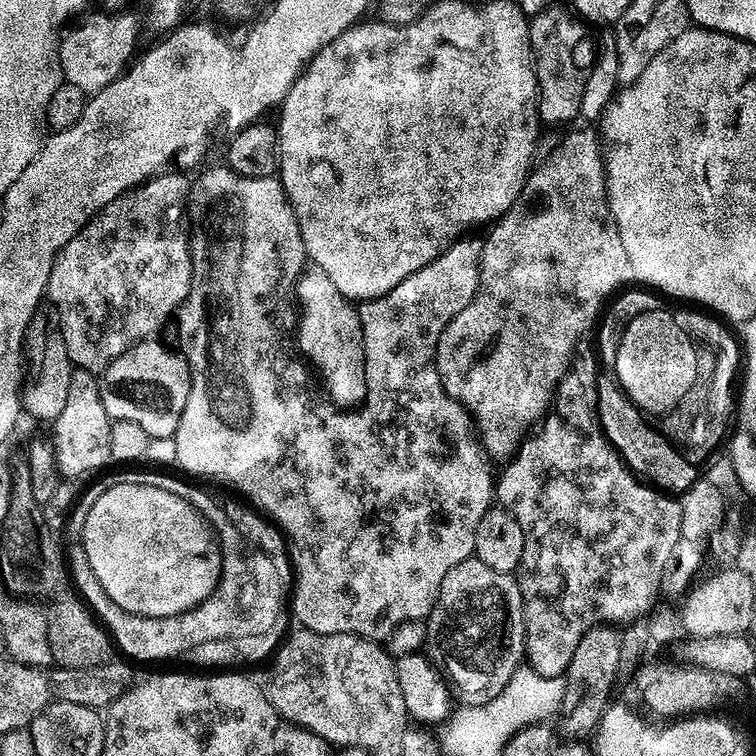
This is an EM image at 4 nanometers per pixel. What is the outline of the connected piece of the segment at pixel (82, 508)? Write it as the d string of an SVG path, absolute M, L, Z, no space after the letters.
M120 470L120 473L118 473L117 476L104 476L104 475L101 475L99 478L96 478L96 479L100 479L100 478L101 478L101 480L96 480L96 481L94 481L93 484L90 485L89 488L86 489L85 492L82 493L80 497L77 498L77 500L76 500L76 505L73 506L73 508L72 508L72 513L70 513L69 516L68 516L68 568L69 568L70 571L72 571L72 580L73 580L74 583L76 583L76 588L77 588L77 590L81 592L81 593L80 593L80 592L77 592L77 593L79 593L79 595L82 597L84 603L88 605L89 609L91 609L91 611L92 611L93 613L95 613L95 615L98 617L98 619L99 619L101 625L103 625L103 627L106 629L106 631L107 631L107 633L108 633L108 635L109 635L109 637L110 637L110 639L111 639L113 645L115 645L115 647L116 647L117 649L119 649L119 651L120 651L120 648L121 648L121 650L125 652L125 654L123 653L123 655L124 655L125 657L127 657L127 659L128 659L129 661L137 662L136 660L138 660L138 662L148 662L148 640L144 640L144 636L148 636L148 624L144 624L144 616L136 616L136 615L134 615L132 612L127 612L126 610L122 610L122 606L118 606L117 604L115 604L115 603L113 602L113 600L110 598L110 594L106 594L106 590L102 590L102 582L98 582L98 578L94 578L94 570L90 570L90 558L86 558L86 550L84 549L84 523L86 522L86 514L90 514L90 506L94 506L94 502L98 502L98 498L102 498L102 494L106 494L106 490L110 490L110 486L118 486L119 484L145 484L146 486L158 486L158 490L170 490L170 494L178 494L178 498L182 498L183 500L189 500L189 502L191 502L192 505L195 506L195 507L198 507L199 504L204 504L204 495L206 495L206 492L205 492L205 489L195 488L194 485L192 485L192 484L187 484L187 482L188 482L188 483L192 483L192 482L189 482L187 479L181 478L179 475L176 475L177 477L176 477L176 476L167 476L167 474L164 473L164 472L167 472L167 471L164 471L164 470L154 470L154 471L158 471L158 472L132 472L132 471L136 471L136 470Z

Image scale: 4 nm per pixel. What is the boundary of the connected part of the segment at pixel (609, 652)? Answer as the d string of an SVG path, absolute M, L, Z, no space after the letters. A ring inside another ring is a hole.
M608 626L592 628L582 634L582 642L578 642L574 654L570 658L570 666L565 670L565 693L558 711L560 732L568 742L580 742L595 733L602 714L608 709L612 697L612 686L617 685L615 670L618 665L618 648L620 632Z

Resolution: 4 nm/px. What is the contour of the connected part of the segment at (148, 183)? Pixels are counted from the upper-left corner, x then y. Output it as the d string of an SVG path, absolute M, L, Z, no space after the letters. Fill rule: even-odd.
M168 172L157 174L150 180L145 180L139 188L133 188L130 192L124 192L114 202L110 202L97 216L93 216L82 230L62 246L62 250L54 258L54 266L50 270L48 279L47 303L55 308L60 319L62 338L66 342L66 354L71 358L73 365L87 372L102 374L128 348L133 348L139 340L147 340L157 335L156 331L168 320L168 315L175 313L180 305L188 297L188 291L192 285L192 251L188 248L189 229L186 227L186 209L188 207L188 193L190 191L189 177L184 177L180 172Z

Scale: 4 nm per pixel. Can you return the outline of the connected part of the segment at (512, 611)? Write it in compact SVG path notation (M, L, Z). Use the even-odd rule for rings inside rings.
M478 559L463 560L442 578L440 593L426 617L423 651L431 666L450 685L461 705L469 706L490 702L502 693L516 668L525 659L524 654L524 603L515 575L490 570L486 562Z

